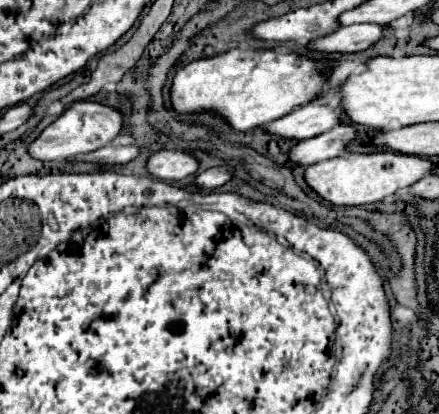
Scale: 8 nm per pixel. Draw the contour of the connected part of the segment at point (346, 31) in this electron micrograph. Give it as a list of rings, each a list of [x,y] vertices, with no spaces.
[[[352,24],[352,26],[340,26],[330,36],[316,38],[308,42],[304,48],[308,52],[322,52],[322,54],[334,54],[334,52],[360,52],[382,40],[384,26],[376,24]]]

